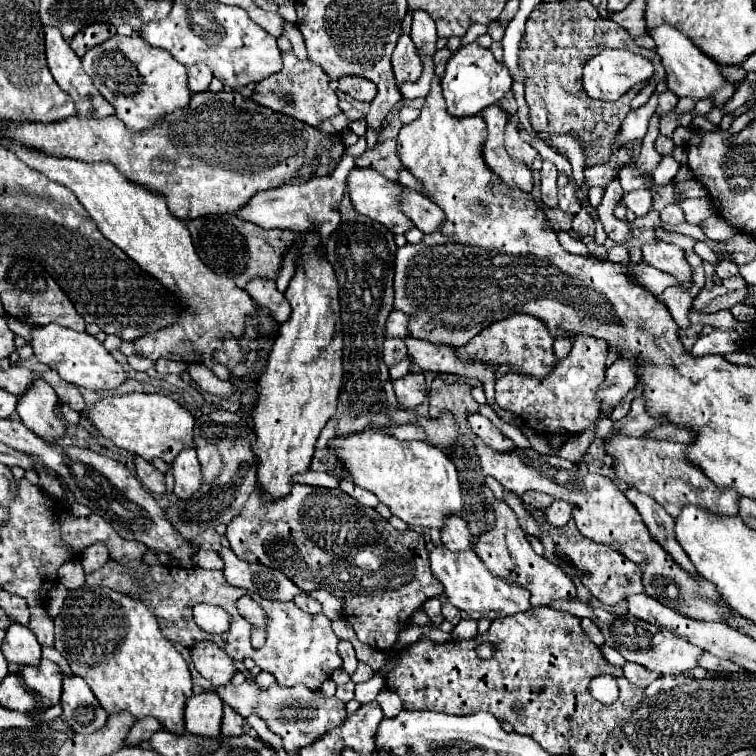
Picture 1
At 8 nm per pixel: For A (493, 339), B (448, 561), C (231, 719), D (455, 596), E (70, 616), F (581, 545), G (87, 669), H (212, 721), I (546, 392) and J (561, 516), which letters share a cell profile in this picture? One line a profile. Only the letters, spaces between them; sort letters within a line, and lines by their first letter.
A
B D
C
E G
F
H
I
J

